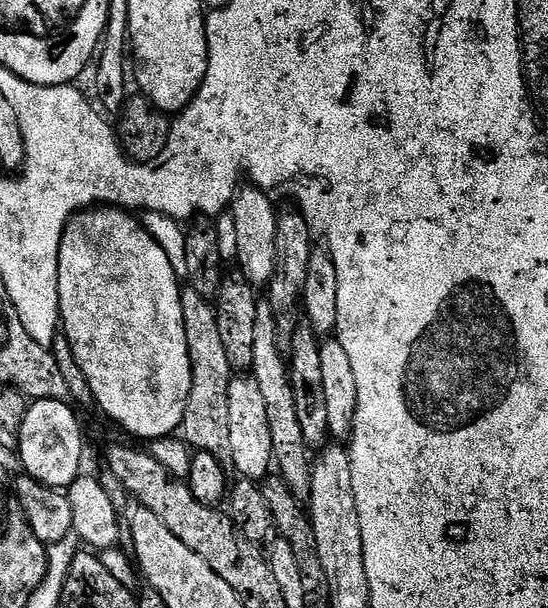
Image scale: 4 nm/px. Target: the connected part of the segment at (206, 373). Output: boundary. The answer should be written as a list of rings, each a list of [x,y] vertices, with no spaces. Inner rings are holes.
[[[185,287],[181,302],[193,370],[182,436],[187,440],[189,448],[210,454],[223,466],[225,472],[232,474],[236,472],[234,454],[230,450],[230,382],[234,369],[230,366],[230,358],[226,358],[226,346],[222,346],[222,337],[218,334],[218,318],[213,301],[198,294],[198,290]]]

